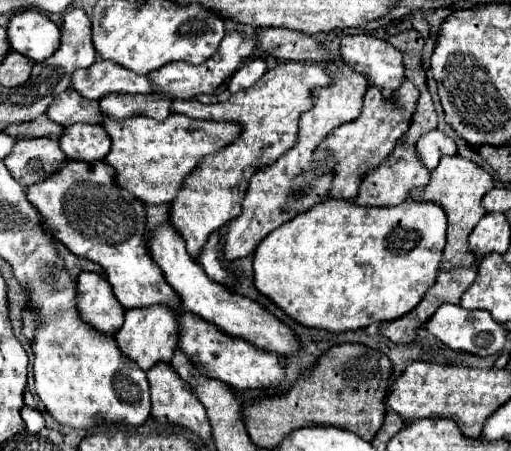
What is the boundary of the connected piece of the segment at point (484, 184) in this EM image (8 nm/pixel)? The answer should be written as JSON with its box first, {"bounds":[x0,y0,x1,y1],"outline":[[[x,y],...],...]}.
{"bounds":[409,155,495,271],"outline":[[[453,155],[453,157],[441,157],[441,161],[439,161],[437,169],[431,173],[431,179],[425,189],[411,191],[411,195],[409,195],[411,199],[437,203],[443,207],[443,211],[447,215],[447,245],[443,249],[443,259],[439,265],[441,271],[451,271],[455,267],[473,267],[477,263],[477,259],[469,251],[467,237],[471,235],[471,231],[479,223],[479,219],[485,215],[481,199],[493,187],[495,187],[493,177],[485,169],[481,169],[479,165],[467,161],[459,155]]]}

